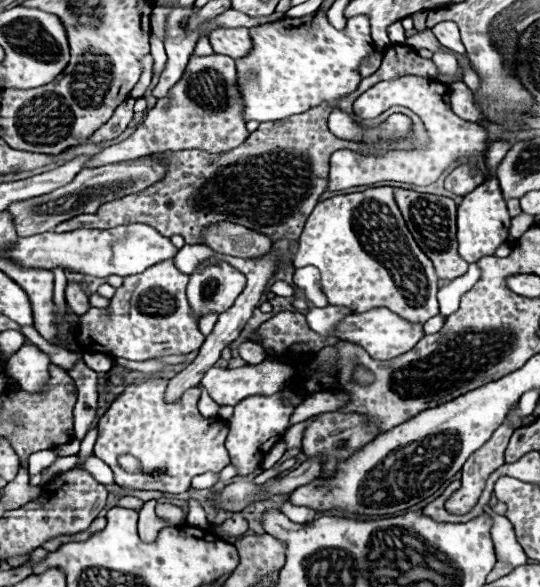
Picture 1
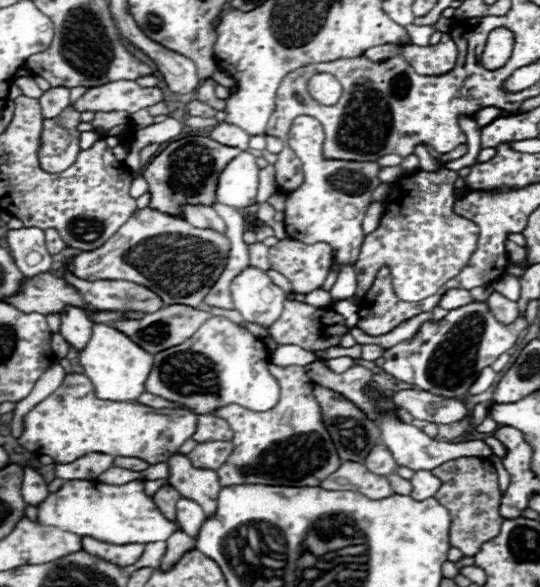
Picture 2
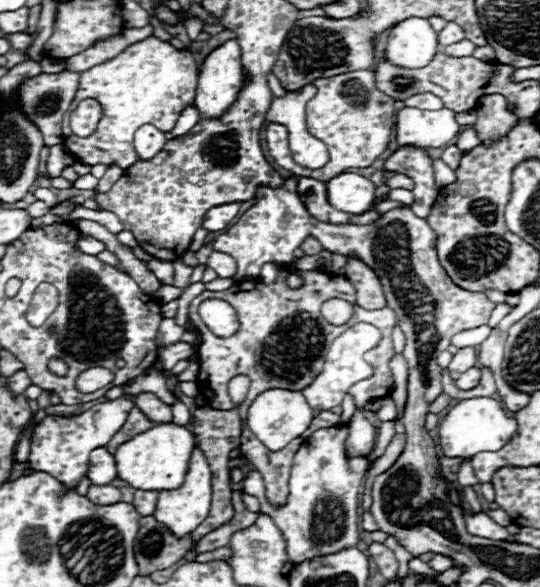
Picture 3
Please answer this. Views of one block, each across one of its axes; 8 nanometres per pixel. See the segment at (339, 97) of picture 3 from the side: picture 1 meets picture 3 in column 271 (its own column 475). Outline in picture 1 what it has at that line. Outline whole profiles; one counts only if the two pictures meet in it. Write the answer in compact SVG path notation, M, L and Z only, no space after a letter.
M402 76L396 80L378 82L354 102L354 114L360 118L376 118L380 112L386 112L390 106L410 108L422 118L430 136L428 148L410 150L410 152L390 150L384 156L360 156L350 150L338 150L330 156L328 190L344 190L344 188L364 186L364 184L374 184L384 180L428 186L436 182L438 176L451 170L452 166L454 169L456 163L462 161L462 158L481 155L485 148L485 140L487 140L485 129L477 123L460 120L450 110L450 90L438 80L420 78L420 76Z

